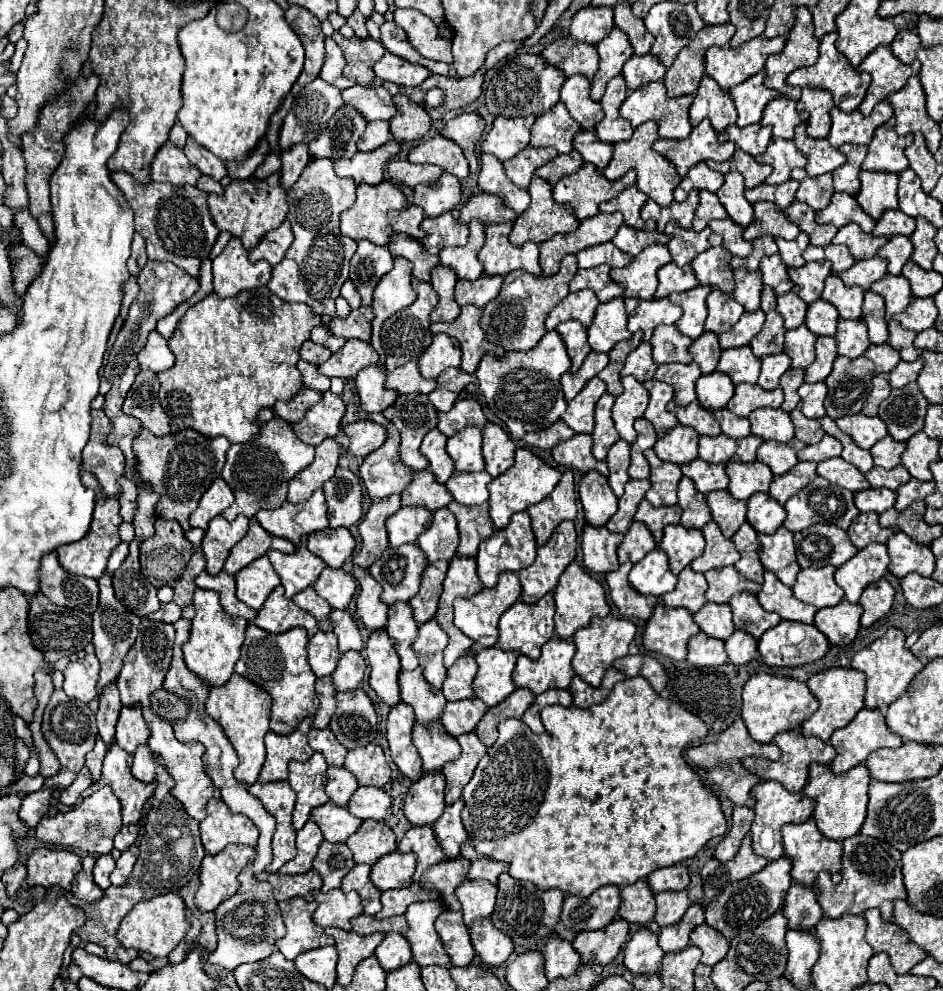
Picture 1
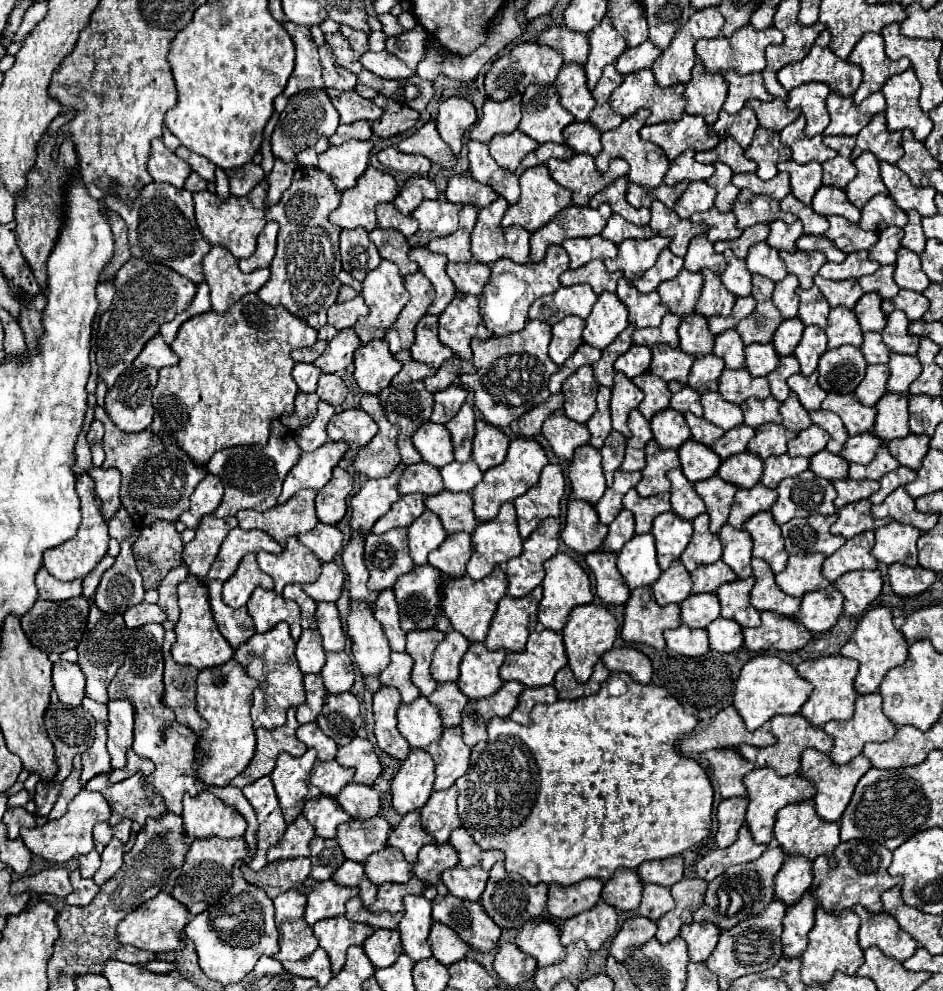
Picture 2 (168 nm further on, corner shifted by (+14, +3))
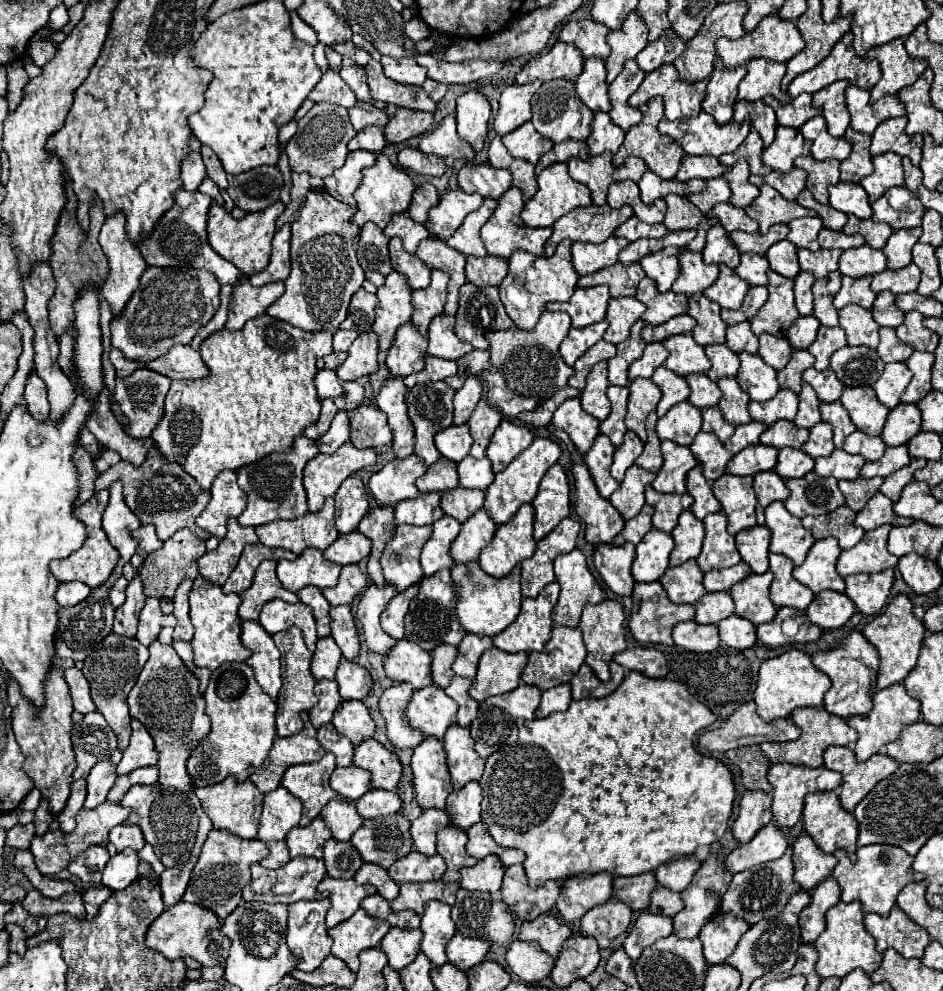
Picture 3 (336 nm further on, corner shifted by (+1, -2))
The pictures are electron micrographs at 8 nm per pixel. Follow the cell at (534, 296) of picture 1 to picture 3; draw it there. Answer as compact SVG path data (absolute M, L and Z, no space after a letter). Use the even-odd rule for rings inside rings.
M565 239L553 257L535 257L527 251L515 251L509 257L509 273L501 281L501 301L505 305L507 315L513 319L513 323L519 329L533 329L533 325L539 321L539 315L543 313L545 305L549 301L567 301L575 287L577 287L579 275L575 273L571 265L571 241Z

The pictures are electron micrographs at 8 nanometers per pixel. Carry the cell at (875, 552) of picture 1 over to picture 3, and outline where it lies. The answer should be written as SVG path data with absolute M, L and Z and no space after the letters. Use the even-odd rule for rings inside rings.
M891 525L867 531L865 537L851 549L841 551L837 571L841 577L851 573L877 573L889 567L897 567L897 557L887 551L887 535Z

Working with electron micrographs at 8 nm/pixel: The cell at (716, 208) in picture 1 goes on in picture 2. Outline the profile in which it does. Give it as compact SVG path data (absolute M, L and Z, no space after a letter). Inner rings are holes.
M690 182L674 210L680 218L690 218L694 212L710 210L714 206L714 196L714 188L710 188L706 182Z

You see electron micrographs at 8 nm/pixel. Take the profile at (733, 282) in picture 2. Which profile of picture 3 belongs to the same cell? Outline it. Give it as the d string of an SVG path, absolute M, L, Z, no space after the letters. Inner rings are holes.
M743 253L741 263L735 271L749 285L767 285L769 283L767 269L769 269L769 261L765 257L755 255L755 253Z

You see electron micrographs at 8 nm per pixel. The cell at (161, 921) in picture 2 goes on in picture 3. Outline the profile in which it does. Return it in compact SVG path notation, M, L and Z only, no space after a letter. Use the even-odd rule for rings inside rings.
M179 901L173 907L165 909L153 921L153 925L147 931L147 941L145 943L151 949L163 953L171 961L191 957L205 967L223 965L223 961L227 959L227 949L231 945L231 939L221 933L221 925L223 925L221 919L215 917L215 913L211 913L209 909L203 909L203 907L193 905L193 903Z

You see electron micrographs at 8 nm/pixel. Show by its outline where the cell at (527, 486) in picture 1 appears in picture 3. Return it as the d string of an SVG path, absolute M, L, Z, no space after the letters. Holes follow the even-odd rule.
M535 437L533 443L519 457L515 457L501 473L497 473L495 481L485 491L485 505L483 507L487 509L491 519L497 525L503 525L517 513L517 509L521 505L531 503L537 495L537 487L539 487L543 475L547 473L547 469L551 465L555 465L559 461L559 457L561 457L561 449L555 441L545 439L545 437Z

